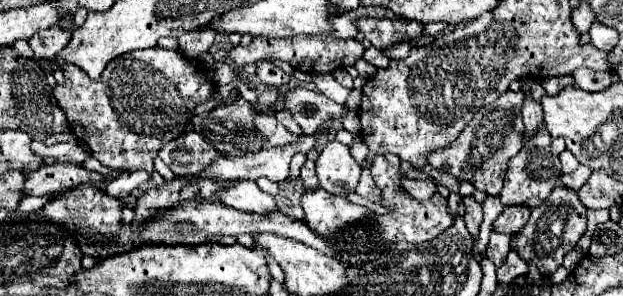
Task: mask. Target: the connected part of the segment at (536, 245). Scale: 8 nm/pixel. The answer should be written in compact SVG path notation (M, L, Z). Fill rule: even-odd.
M558 185L538 207L532 209L528 223L520 229L520 235L512 241L512 249L518 251L518 255L524 261L536 263L542 275L550 275L562 265L562 257L572 247L576 247L578 239L584 235L586 213L588 213L588 207L580 201L578 191Z

